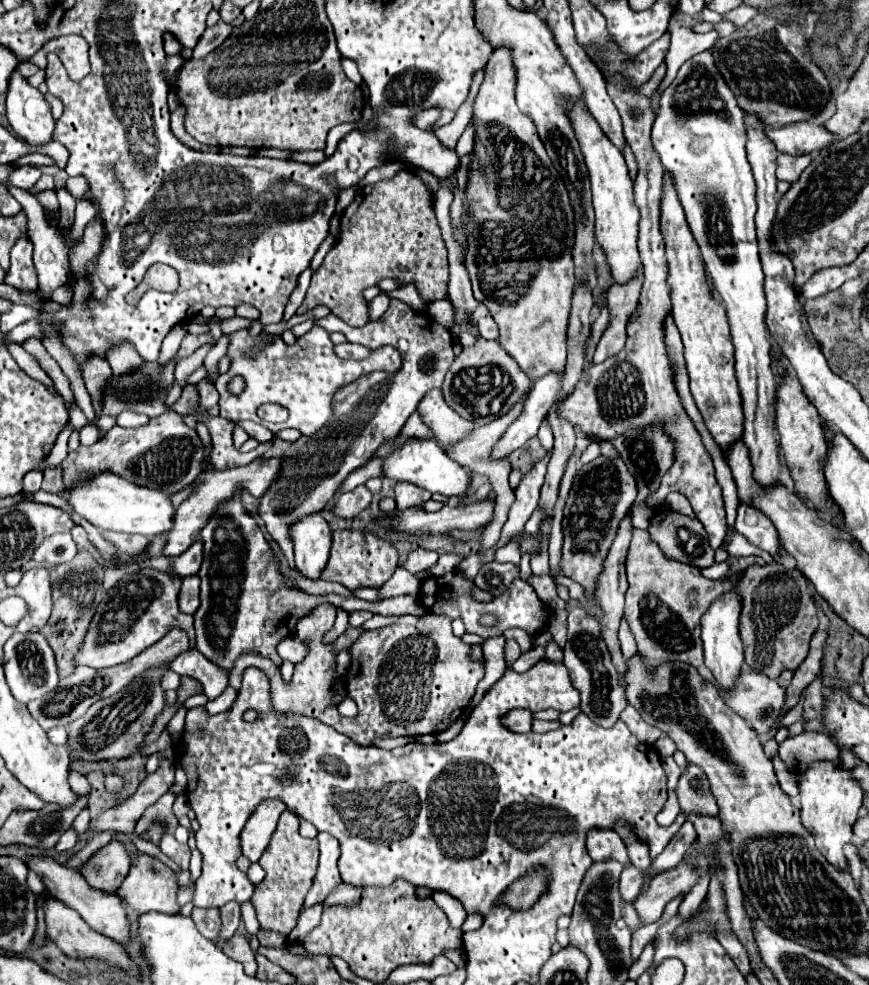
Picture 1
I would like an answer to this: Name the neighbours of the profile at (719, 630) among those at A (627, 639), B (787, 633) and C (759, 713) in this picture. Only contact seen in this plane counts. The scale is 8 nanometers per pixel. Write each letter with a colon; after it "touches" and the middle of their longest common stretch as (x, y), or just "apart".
A: apart
B: touches (738, 627)
C: touches (735, 684)

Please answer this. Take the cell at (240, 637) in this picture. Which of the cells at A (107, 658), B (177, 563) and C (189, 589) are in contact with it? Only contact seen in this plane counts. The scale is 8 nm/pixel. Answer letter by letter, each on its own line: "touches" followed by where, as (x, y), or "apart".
A: touches (195, 631)
B: touches (202, 554)
C: touches (199, 593)

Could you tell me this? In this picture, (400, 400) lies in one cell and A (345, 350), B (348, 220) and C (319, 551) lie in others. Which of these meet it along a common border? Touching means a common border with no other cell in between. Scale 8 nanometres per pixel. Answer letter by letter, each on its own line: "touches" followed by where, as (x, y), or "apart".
A: touches (360, 344)
B: touches (348, 323)
C: touches (290, 535)

